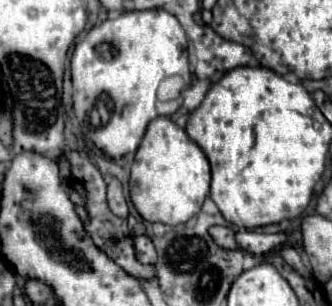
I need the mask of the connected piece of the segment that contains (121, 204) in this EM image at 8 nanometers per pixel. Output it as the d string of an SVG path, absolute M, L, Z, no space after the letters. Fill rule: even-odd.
M113 179L107 187L107 203L109 203L109 209L117 215L117 217L127 217L127 201L123 197L123 187L119 183L119 179Z

